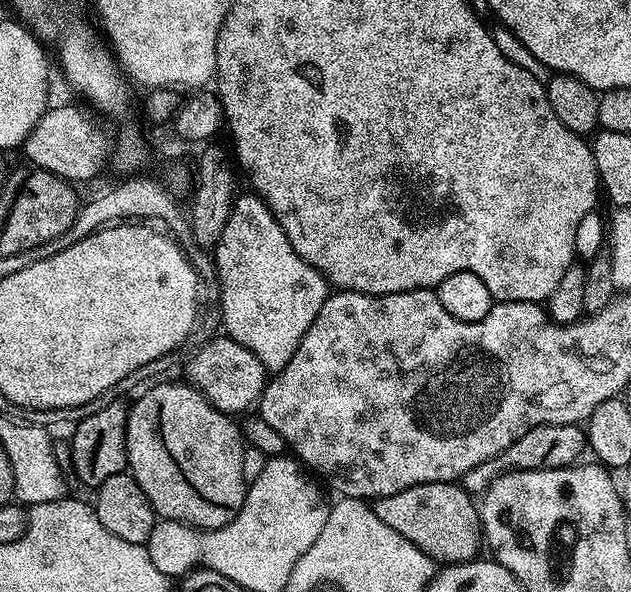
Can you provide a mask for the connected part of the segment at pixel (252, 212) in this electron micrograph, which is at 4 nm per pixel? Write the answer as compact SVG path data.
M255 193L237 194L229 220L214 244L220 274L220 319L226 335L250 349L268 373L278 373L294 357L306 329L318 317L330 284L290 245L282 225Z

